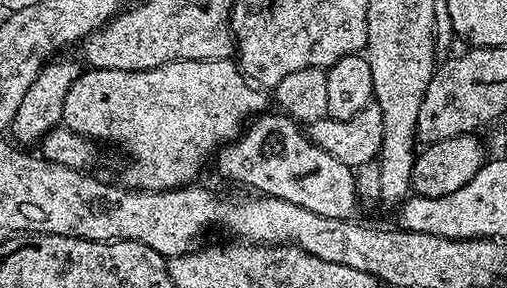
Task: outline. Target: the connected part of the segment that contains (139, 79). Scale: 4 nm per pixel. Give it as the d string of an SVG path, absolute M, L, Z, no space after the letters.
M225 58L212 62L198 62L197 60L170 62L161 68L149 68L148 70L93 70L87 68L80 73L77 80L73 80L73 88L69 88L69 96L65 96L62 125L87 138L94 139L96 143L112 142L113 145L120 146L131 157L131 163L127 166L126 185L128 187L137 190L178 190L181 186L192 185L198 179L195 177L202 172L203 165L210 158L212 161L216 151L224 144L234 142L243 133L252 116L258 116L268 109L267 98L263 94L266 93L262 89L256 88L251 79L243 75L243 71L234 61Z

